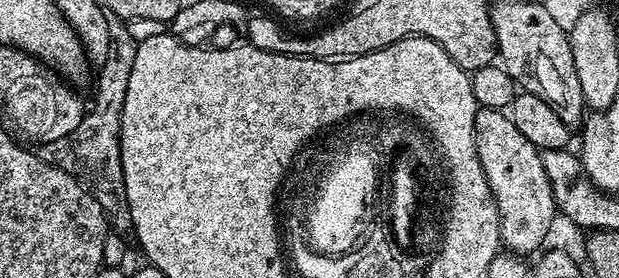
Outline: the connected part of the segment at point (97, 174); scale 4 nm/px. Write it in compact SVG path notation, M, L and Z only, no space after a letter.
M111 21L108 29L111 44L108 47L108 55L97 67L99 69L99 84L95 87L95 104L90 104L84 119L77 126L77 129L73 130L73 133L68 133L65 137L60 137L56 140L40 142L34 148L34 152L37 157L41 157L41 161L45 161L62 171L67 171L74 179L79 180L101 205L108 224L116 232L127 233L131 231L131 214L127 208L127 199L123 195L125 193L125 173L121 165L119 134L121 133L121 117L123 116L123 106L125 105L125 92L129 89L129 76L133 73L133 60L137 57L137 40L131 36L131 28L126 22Z

